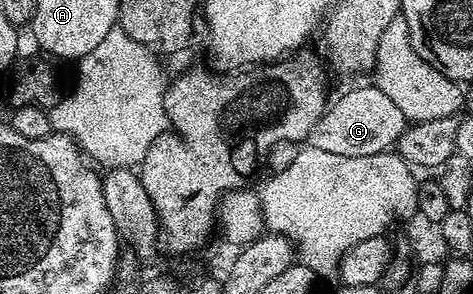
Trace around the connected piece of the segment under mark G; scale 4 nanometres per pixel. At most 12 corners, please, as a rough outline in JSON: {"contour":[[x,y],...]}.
{"contour":[[368,84],[334,99],[307,146],[335,156],[390,151],[401,108]]}

